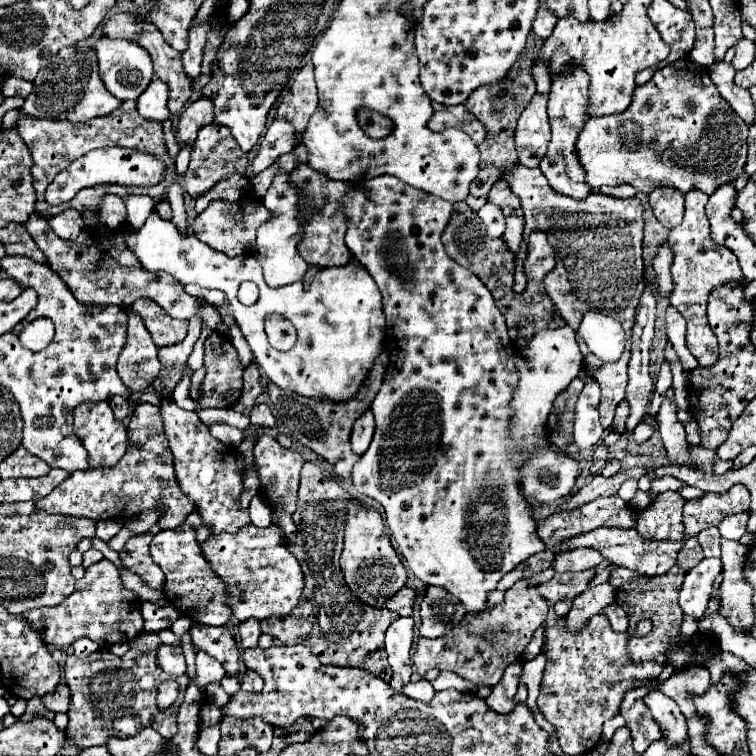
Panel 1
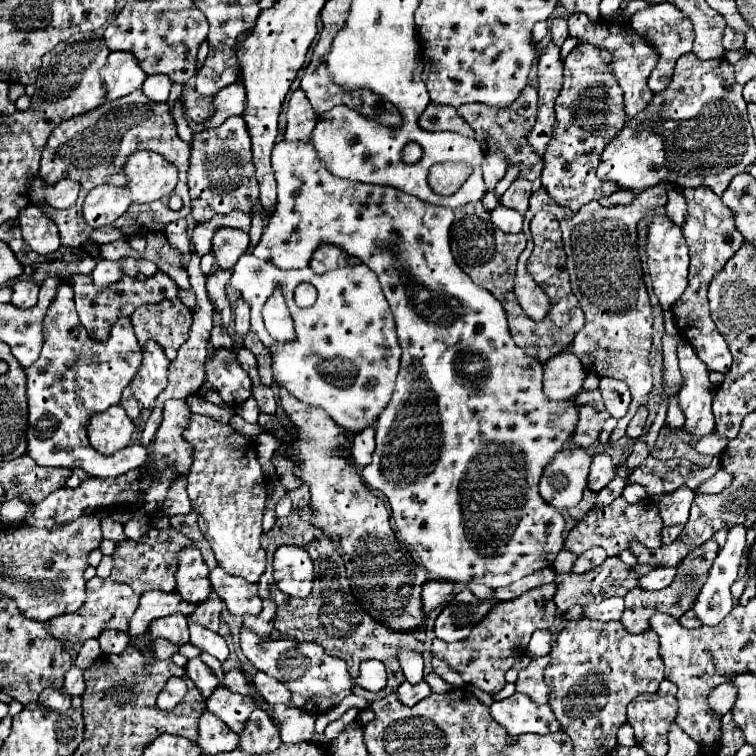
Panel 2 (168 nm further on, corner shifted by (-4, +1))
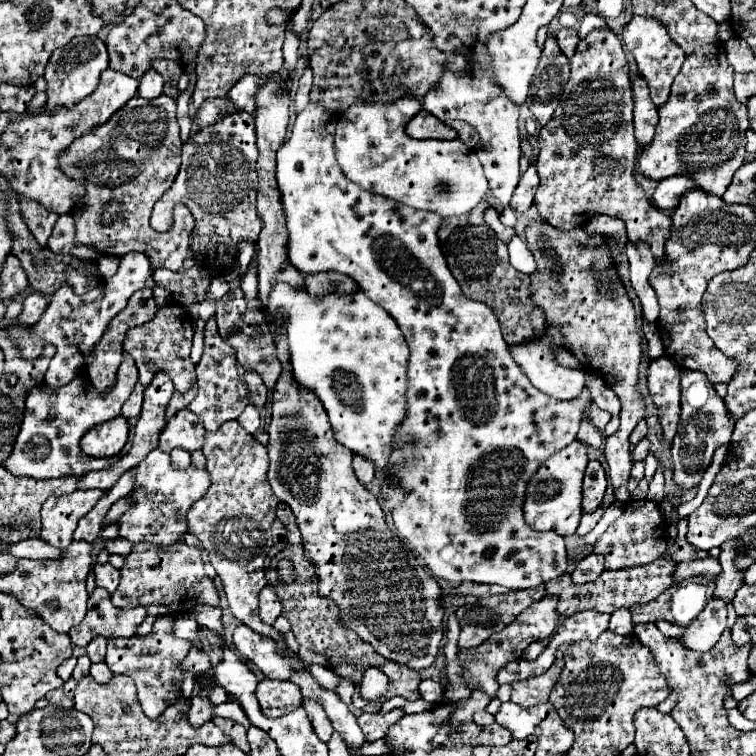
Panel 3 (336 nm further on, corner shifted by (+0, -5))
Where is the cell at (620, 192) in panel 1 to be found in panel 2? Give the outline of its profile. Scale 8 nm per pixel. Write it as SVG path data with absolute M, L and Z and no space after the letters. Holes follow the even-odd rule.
M620 189L618 193L614 193L612 197L606 197L606 199L602 199L600 201L600 205L604 205L604 207L610 207L610 205L630 205L634 201L634 195L626 189Z

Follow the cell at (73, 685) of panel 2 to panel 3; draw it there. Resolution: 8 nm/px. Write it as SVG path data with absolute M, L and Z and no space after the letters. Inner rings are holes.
M86 655L78 657L78 665L76 665L74 673L72 673L72 679L74 679L76 683L80 683L80 679L82 679L84 675L88 675L88 669L90 669L90 659L88 659Z

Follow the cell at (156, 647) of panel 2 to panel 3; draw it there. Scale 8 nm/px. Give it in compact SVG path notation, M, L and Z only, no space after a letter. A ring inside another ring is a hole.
M192 647L184 663L180 663L186 671L192 671L194 675L204 673L210 667L210 657L206 653L200 653L196 647Z

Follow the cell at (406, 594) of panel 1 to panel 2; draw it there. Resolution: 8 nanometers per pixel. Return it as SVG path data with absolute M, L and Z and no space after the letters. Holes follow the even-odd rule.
M436 579L436 581L428 581L422 593L424 593L424 613L430 613L432 609L446 603L450 595L454 595L454 585L444 579Z

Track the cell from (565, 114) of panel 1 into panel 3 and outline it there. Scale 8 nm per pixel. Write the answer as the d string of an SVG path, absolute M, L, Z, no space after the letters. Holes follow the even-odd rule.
M594 29L586 39L578 43L576 53L570 57L570 79L562 91L560 103L552 119L538 133L538 159L536 169L540 177L540 187L536 189L534 203L540 217L562 229L570 231L584 225L592 215L618 215L626 223L628 241L644 243L652 249L656 265L668 269L668 259L664 259L664 243L670 235L672 219L656 209L646 197L644 191L634 181L634 163L638 145L632 131L632 87L630 87L630 67L622 51L622 43L610 29Z

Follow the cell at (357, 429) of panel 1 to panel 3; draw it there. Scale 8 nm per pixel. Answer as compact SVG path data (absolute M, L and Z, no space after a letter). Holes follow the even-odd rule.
M354 455L352 467L354 467L356 477L360 479L362 485L368 485L374 479L374 467L372 467L372 463L368 463L362 455Z

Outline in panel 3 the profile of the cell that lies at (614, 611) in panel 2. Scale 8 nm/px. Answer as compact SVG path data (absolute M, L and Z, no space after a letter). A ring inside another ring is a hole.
M616 609L610 617L608 629L618 635L630 635L632 633L632 621L630 621L630 611L628 609Z

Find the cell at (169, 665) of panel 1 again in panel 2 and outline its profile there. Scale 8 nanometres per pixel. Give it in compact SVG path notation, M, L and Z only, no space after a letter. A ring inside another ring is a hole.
M190 659L186 665L186 673L192 679L192 683L196 685L196 689L202 693L204 699L208 699L214 693L214 689L218 687L216 675L202 659Z

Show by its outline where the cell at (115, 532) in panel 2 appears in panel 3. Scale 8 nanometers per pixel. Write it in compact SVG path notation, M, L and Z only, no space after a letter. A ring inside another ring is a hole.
M116 537L116 539L108 539L108 541L106 541L106 551L108 551L108 553L118 553L118 555L126 557L126 555L130 553L130 549L132 549L132 543L128 543L126 539Z

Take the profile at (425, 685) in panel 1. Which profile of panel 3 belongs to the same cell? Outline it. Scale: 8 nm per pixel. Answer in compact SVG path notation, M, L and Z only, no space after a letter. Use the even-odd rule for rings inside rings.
M392 709L390 713L362 713L360 717L357 718L358 725L366 737L366 741L378 741L384 737L386 729L390 725L394 725L400 717L404 715L402 709Z

